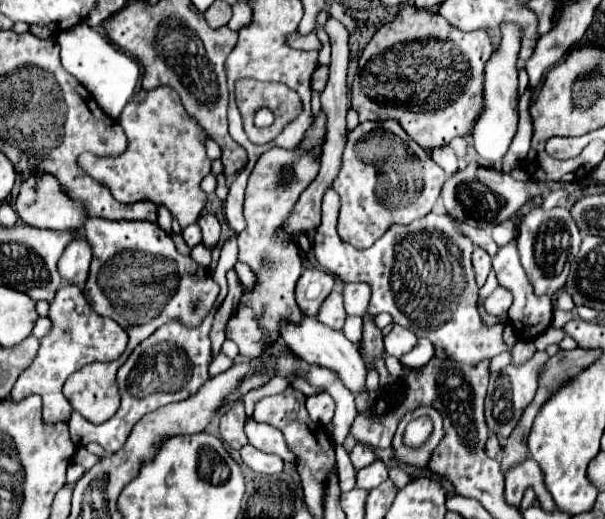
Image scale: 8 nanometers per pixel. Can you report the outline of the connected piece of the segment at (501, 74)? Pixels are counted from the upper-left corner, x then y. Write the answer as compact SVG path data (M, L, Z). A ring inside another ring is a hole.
M502 24L502 42L492 52L490 64L486 64L484 68L484 108L470 132L474 150L492 164L502 162L518 128L518 50L520 28L516 24Z

